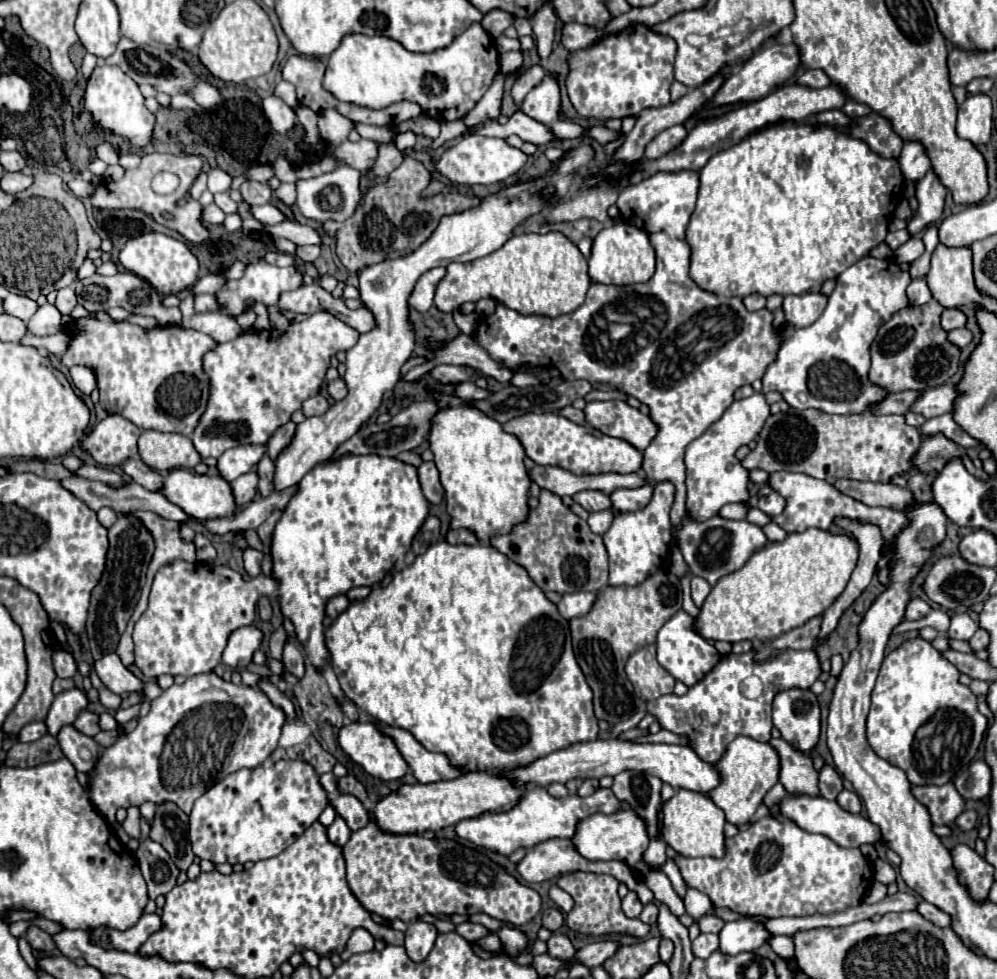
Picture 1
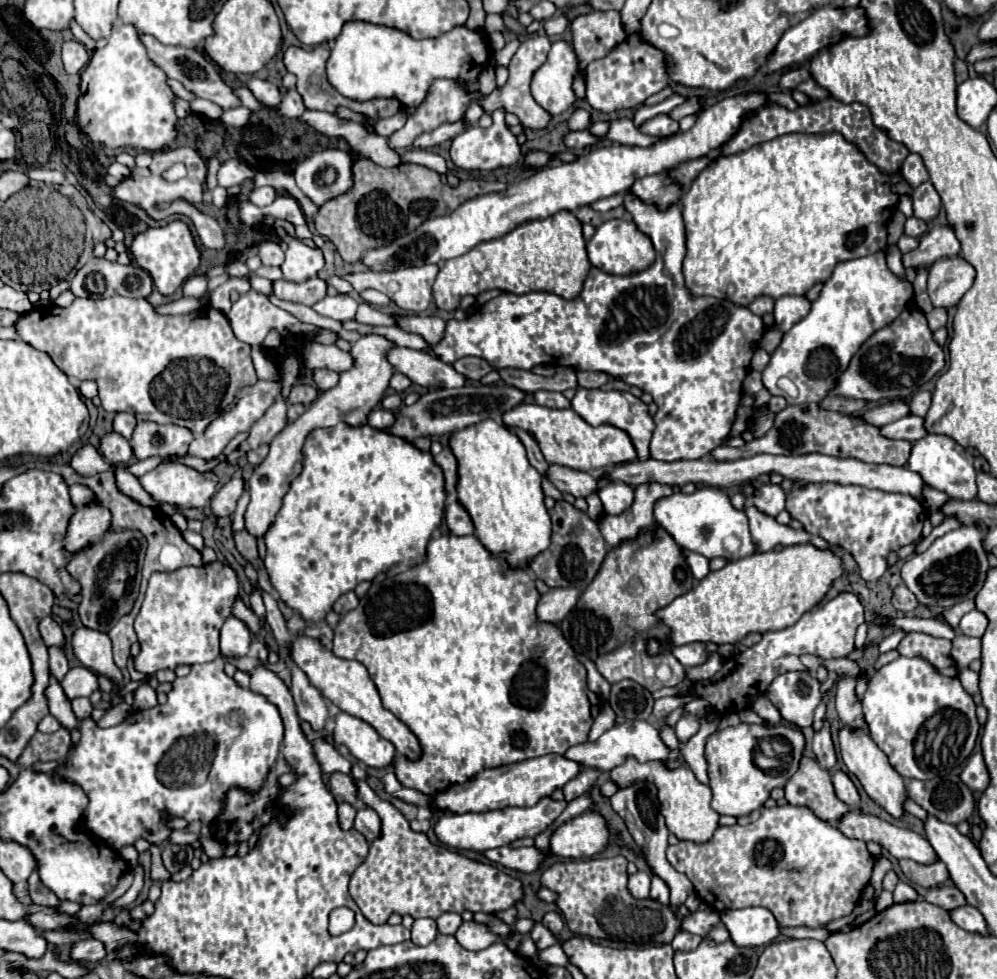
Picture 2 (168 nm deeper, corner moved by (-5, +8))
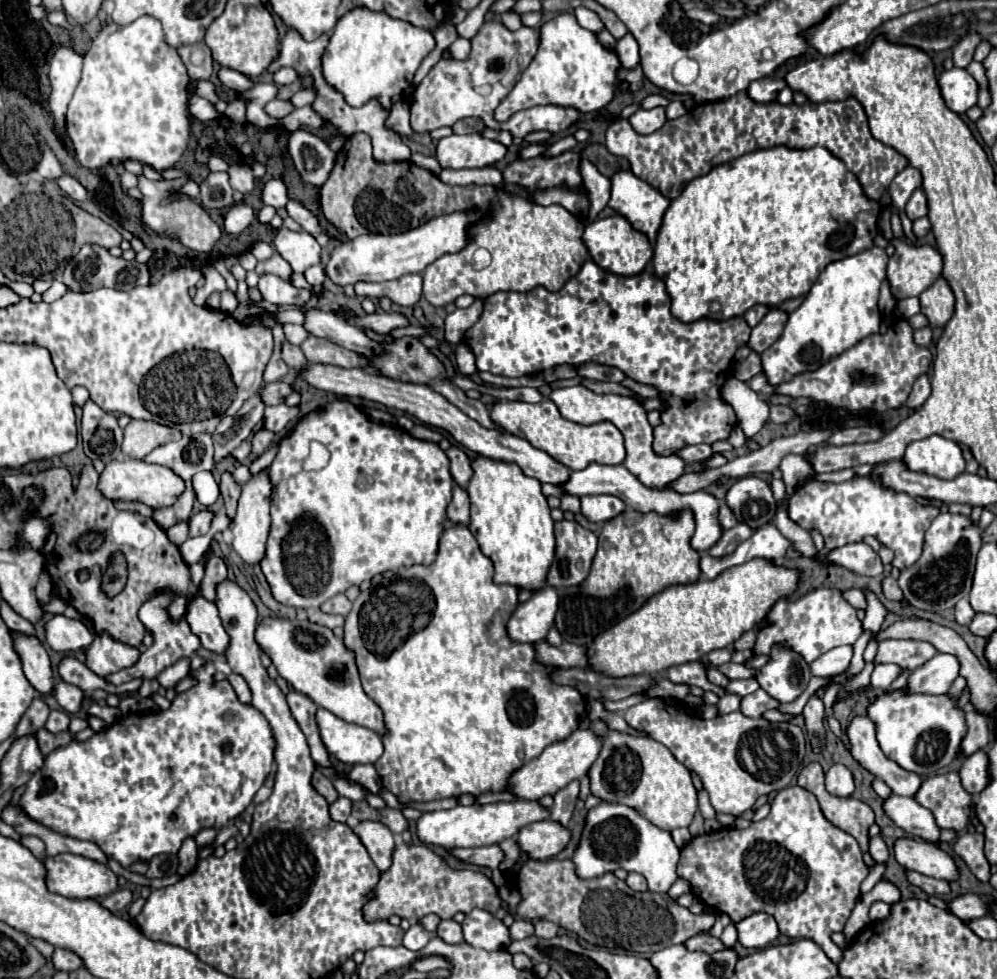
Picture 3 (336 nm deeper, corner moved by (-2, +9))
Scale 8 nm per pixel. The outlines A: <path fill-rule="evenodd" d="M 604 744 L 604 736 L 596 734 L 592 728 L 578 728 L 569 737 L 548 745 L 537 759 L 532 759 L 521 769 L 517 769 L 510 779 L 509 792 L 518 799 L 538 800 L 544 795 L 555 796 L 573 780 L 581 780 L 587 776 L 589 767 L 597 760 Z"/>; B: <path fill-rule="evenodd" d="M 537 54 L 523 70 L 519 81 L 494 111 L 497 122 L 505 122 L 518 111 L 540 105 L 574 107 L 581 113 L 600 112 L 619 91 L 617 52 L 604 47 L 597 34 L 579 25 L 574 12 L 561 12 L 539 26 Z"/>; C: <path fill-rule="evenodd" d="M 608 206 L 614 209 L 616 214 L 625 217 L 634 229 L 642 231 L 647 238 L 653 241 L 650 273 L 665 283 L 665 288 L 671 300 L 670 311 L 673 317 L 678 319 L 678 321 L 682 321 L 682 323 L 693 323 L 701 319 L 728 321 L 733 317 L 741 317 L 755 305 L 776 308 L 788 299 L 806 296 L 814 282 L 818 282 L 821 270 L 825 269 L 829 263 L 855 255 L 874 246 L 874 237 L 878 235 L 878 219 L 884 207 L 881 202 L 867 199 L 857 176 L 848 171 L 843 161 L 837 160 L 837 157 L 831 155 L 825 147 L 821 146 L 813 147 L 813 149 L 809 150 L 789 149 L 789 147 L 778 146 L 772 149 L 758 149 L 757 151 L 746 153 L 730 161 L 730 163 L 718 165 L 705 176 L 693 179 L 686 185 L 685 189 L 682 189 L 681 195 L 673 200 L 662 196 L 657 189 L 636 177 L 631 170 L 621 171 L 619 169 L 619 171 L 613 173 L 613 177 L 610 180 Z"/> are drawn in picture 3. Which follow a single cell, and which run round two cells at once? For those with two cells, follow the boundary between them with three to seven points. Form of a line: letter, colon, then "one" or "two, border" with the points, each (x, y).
A: one
B: one
C: two, border (670, 200), (661, 217), (660, 225), (653, 240)

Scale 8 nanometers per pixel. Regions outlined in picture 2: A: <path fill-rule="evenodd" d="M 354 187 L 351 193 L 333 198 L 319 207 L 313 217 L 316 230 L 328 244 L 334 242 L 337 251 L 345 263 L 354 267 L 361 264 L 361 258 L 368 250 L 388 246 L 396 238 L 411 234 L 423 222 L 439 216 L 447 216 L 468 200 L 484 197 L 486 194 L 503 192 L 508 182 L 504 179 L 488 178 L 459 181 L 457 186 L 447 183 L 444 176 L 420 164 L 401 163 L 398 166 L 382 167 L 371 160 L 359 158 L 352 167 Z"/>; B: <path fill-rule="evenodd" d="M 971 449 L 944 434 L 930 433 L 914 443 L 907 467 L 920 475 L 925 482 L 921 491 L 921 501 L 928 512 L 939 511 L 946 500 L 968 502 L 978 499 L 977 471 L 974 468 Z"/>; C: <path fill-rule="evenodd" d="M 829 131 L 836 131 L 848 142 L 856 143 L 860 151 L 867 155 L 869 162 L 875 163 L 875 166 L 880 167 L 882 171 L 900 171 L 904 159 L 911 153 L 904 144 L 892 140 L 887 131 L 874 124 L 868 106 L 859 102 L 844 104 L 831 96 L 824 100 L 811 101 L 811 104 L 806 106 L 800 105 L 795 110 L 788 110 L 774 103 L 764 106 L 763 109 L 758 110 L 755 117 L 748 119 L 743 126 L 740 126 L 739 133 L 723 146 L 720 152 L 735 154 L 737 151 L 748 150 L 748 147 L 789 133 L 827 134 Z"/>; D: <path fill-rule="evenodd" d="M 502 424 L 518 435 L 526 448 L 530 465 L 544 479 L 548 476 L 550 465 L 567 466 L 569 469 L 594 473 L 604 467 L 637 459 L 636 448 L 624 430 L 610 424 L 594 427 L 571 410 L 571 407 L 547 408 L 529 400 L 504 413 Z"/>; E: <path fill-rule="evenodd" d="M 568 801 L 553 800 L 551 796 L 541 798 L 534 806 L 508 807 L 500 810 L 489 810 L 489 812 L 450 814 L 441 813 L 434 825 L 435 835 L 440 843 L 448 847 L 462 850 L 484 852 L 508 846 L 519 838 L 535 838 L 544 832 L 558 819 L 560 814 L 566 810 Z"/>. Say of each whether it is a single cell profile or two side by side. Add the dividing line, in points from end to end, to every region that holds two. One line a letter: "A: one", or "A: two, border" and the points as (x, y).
A: one
B: two, border (925, 484), (946, 493), (951, 498)
C: one
D: two, border (511, 428), (523, 429), (535, 441), (543, 457), (551, 464)
E: one

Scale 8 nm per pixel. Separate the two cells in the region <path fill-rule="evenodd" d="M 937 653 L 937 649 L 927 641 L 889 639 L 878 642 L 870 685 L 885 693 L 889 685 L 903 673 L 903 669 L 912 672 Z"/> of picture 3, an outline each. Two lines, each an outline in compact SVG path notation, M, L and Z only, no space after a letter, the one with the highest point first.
M889 639L878 642L874 665L894 663L914 671L937 655L937 649L927 641Z
M894 663L874 665L874 671L871 674L870 685L877 691L885 690L903 673L902 667Z

